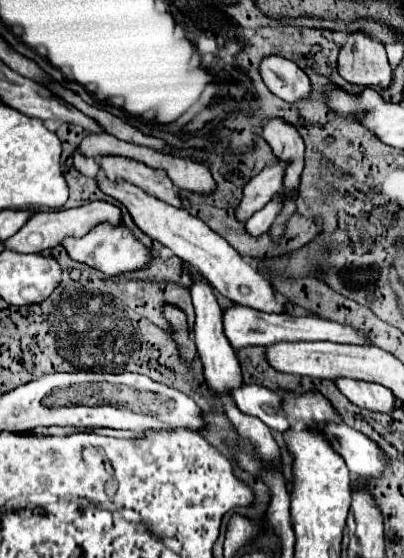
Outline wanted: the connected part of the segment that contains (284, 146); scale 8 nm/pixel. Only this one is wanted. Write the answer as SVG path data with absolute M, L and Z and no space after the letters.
M281 117L263 119L263 131L265 131L265 141L271 145L277 159L291 161L283 181L285 193L291 193L293 189L299 187L299 177L303 171L303 149L305 149L303 137L293 125L289 125Z

